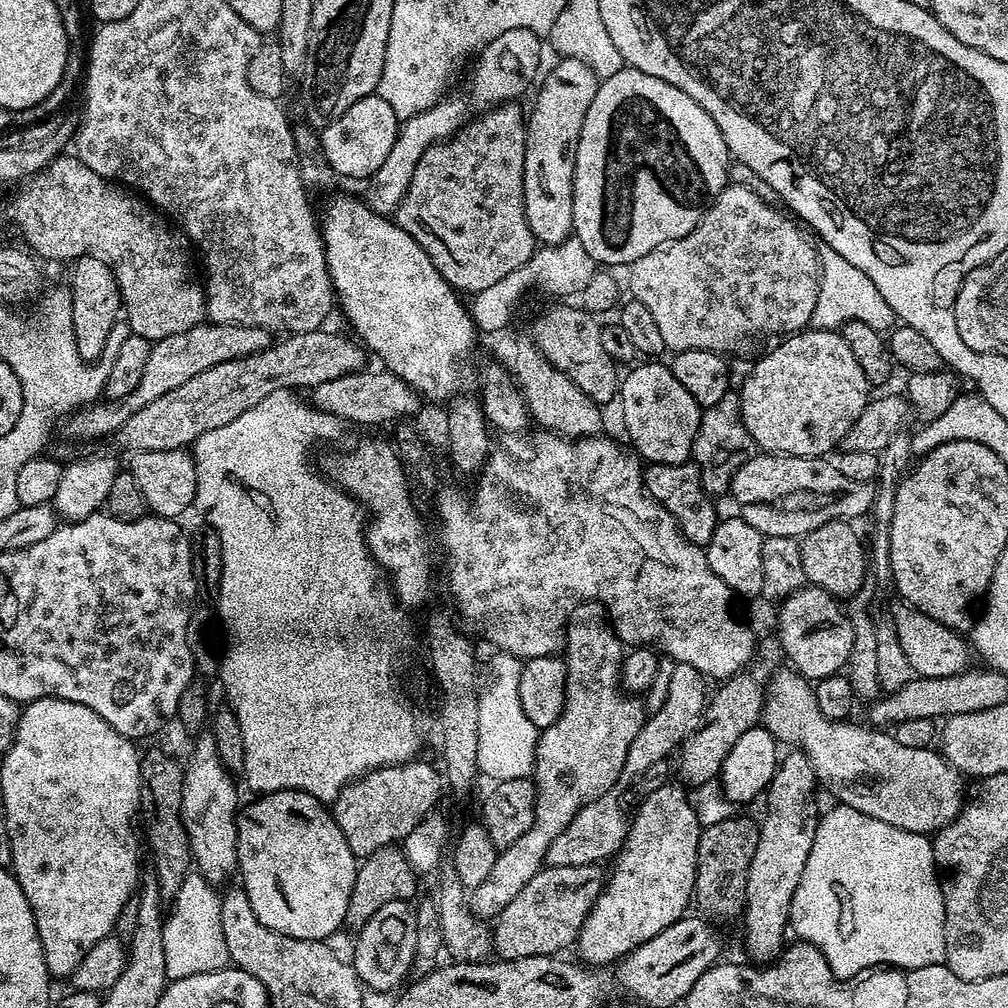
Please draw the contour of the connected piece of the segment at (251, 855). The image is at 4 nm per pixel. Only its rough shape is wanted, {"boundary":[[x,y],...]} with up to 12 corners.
{"boundary":[[298,790],[236,817],[254,914],[293,940],[344,923],[358,857]]}

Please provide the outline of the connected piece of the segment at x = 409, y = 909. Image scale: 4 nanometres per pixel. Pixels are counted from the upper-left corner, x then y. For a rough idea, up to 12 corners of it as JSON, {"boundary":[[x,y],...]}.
{"boundary":[[407,900],[378,906],[358,929],[357,976],[399,989],[416,951]]}

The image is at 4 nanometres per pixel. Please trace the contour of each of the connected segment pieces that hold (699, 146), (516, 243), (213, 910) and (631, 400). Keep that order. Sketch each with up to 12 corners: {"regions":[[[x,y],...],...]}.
{"regions":[[[624,66],[578,138],[574,236],[630,266],[690,234],[730,153]],[[526,116],[425,149],[394,213],[460,294],[538,248]],[[175,901],[164,922],[172,980],[229,963],[220,901]],[[644,362],[619,385],[631,447],[686,464],[699,402],[671,367]]]}

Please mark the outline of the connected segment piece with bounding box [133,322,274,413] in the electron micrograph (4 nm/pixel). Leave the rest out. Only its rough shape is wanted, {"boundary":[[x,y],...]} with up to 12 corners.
{"boundary":[[201,322],[155,341],[136,413],[214,365],[252,356],[273,333]]}

